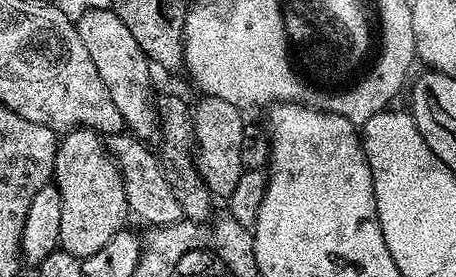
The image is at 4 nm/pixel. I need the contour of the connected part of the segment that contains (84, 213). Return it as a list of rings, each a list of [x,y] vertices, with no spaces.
[[[74,128],[59,137],[56,145],[54,183],[62,198],[60,248],[75,256],[77,260],[90,258],[90,254],[95,254],[105,242],[110,242],[110,238],[114,238],[114,234],[118,234],[125,227],[124,219],[129,219],[130,213],[124,189],[124,173],[108,155],[101,133],[95,132],[93,128]]]

